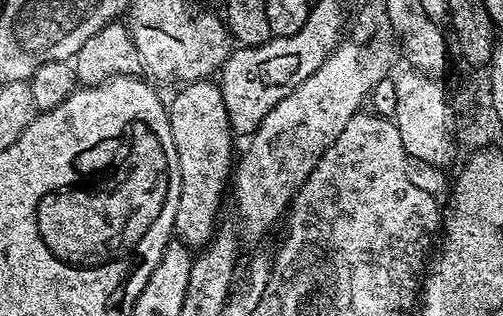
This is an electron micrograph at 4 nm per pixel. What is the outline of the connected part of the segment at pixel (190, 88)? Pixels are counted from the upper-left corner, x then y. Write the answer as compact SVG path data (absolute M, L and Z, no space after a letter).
M212 79L196 80L186 83L176 90L177 97L167 104L171 138L175 142L175 154L179 158L179 210L175 210L173 231L176 239L191 250L204 249L218 231L217 215L221 212L221 199L227 196L227 189L231 184L231 171L234 169L233 139L234 133L229 126L227 106L223 106L223 94L220 87Z

